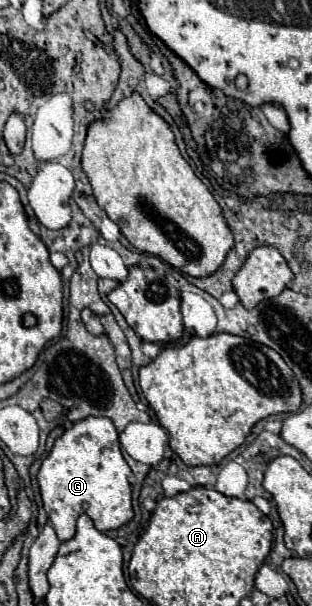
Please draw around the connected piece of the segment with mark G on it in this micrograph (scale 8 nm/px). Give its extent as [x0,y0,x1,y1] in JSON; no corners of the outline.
[37,417,133,541]

